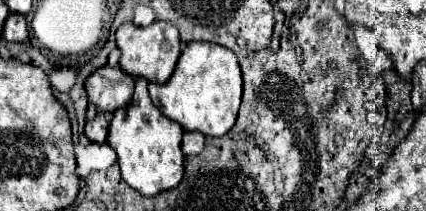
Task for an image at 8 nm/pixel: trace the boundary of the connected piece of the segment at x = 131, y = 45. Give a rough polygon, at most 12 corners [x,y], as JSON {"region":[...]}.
{"region":[[170,22],[122,24],[120,68],[164,84],[180,58]]}

